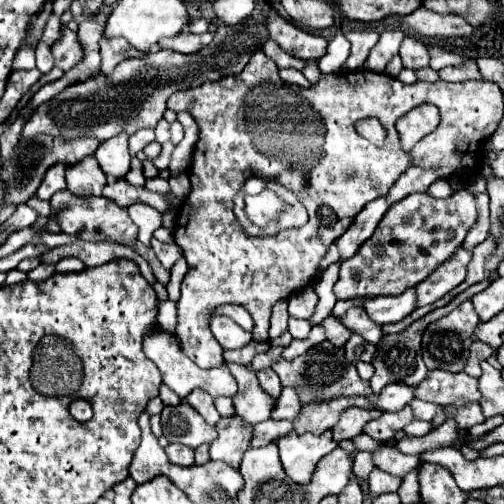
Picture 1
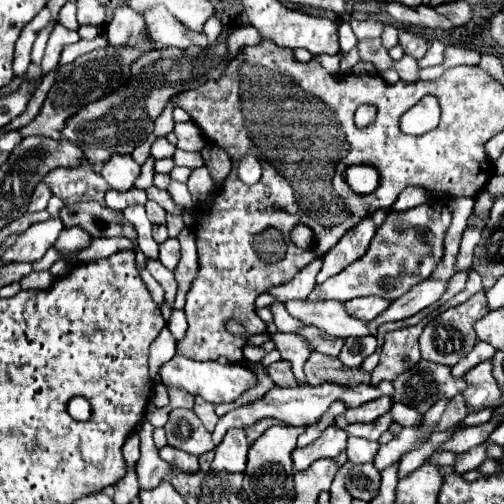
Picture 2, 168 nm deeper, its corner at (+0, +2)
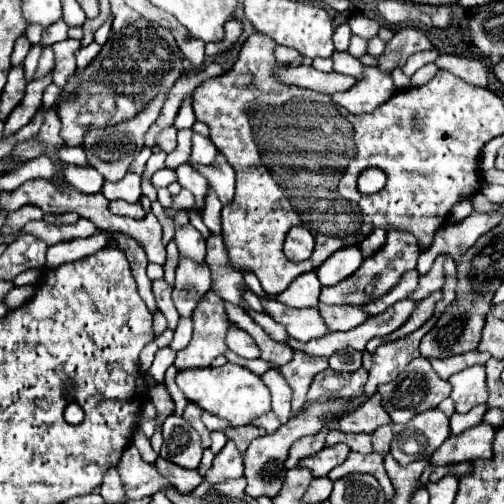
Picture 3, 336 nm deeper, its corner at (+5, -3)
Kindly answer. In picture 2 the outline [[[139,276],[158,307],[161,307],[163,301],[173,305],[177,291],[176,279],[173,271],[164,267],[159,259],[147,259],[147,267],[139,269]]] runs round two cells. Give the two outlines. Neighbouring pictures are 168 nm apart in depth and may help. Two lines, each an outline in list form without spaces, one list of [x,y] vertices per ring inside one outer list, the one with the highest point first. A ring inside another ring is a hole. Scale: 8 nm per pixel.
[[[147,259],[146,269],[160,283],[160,287],[164,289],[165,301],[173,305],[177,291],[177,283],[176,279],[174,279],[173,271],[164,267],[159,259]]]
[[[146,268],[139,269],[139,276],[144,284],[146,284],[150,295],[152,295],[152,299],[154,299],[156,305],[158,305],[158,307],[161,307],[162,302],[165,301],[165,293],[164,289],[160,287],[160,283],[158,283],[157,280],[155,280],[155,278],[149,274]]]

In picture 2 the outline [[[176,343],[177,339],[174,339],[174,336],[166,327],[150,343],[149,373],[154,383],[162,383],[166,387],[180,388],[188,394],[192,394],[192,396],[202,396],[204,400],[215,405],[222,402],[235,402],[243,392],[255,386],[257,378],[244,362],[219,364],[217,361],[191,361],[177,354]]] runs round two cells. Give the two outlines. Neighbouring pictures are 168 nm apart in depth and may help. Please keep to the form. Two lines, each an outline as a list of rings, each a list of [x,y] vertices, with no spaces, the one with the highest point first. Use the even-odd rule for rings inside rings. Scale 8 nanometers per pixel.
[[[166,327],[160,331],[159,336],[150,343],[149,347],[149,373],[154,383],[161,383],[159,370],[162,364],[170,361],[176,352],[177,339]]]
[[[178,354],[162,364],[159,373],[164,386],[180,388],[195,397],[202,396],[204,400],[215,405],[235,402],[243,392],[253,388],[257,382],[257,378],[244,362],[227,364],[219,364],[217,361],[198,362]]]

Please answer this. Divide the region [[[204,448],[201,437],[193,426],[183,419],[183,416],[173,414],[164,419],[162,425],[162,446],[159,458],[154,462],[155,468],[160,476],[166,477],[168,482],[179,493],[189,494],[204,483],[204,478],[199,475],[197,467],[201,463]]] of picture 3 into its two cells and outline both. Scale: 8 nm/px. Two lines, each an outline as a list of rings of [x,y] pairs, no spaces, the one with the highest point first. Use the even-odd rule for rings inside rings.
[[[173,414],[164,419],[159,457],[183,469],[197,470],[203,452],[199,433],[183,416]]]
[[[162,457],[156,459],[154,465],[160,476],[166,477],[170,485],[175,490],[179,490],[179,493],[189,494],[204,483],[204,478],[199,475],[197,470],[183,469]]]

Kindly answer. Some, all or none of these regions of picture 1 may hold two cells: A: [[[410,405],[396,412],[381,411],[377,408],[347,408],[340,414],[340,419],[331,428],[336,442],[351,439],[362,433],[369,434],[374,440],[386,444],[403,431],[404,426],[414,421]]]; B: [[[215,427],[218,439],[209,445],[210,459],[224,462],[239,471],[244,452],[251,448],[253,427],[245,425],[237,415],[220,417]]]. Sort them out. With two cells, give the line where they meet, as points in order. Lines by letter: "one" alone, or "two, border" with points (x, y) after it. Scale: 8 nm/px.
A: two, border (383, 411), (378, 417), (369, 421), (362, 428), (363, 432)
B: one

